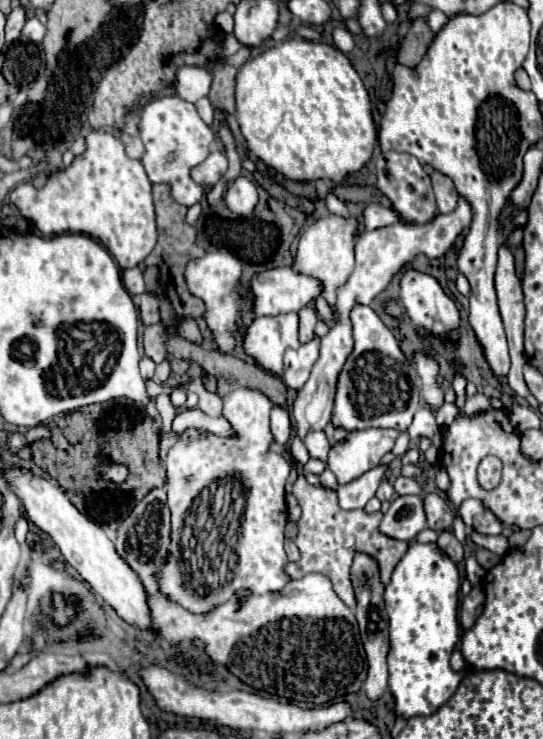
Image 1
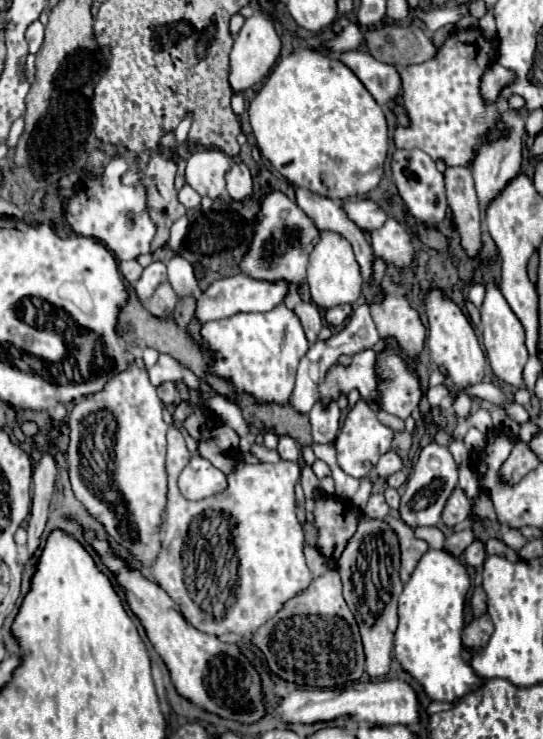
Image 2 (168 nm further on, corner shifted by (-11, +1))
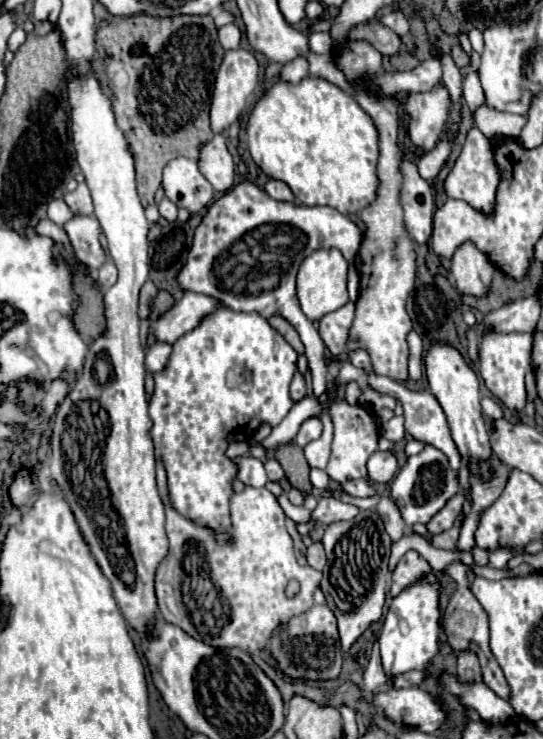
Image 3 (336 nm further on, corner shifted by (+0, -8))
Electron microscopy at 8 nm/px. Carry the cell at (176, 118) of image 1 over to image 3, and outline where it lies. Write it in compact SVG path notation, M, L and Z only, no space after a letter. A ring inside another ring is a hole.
M162 199L162 203L158 205L160 209L160 215L168 221L176 221L176 213L178 213L178 207L170 201L170 199Z

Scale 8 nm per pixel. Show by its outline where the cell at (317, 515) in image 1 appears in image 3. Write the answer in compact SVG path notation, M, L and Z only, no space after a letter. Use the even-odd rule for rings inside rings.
M408 551L398 567L392 573L392 585L390 585L390 593L392 597L396 597L400 591L404 591L408 585L424 579L428 573L432 573L430 563L418 553L418 551Z

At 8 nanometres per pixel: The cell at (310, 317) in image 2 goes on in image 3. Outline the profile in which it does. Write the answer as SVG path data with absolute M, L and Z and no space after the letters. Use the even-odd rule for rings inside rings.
M274 315L274 317L270 317L268 319L268 323L292 345L292 349L298 353L298 355L302 355L304 353L304 345L300 343L300 337L296 335L296 329L286 321L286 319L282 319L282 317L278 317L278 315Z

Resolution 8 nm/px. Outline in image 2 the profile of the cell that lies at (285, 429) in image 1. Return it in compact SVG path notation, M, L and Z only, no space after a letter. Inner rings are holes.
M283 434L283 436L279 438L279 448L277 448L277 452L279 452L279 456L281 456L283 460L293 460L293 462L297 462L297 460L299 460L299 454L301 454L301 444L299 444L297 440L293 440L291 436Z

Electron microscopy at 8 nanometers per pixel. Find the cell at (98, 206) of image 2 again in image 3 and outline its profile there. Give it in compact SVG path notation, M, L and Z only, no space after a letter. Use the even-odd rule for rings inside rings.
M74 217L64 225L76 257L90 269L100 269L104 265L104 249L100 245L100 223L96 217Z

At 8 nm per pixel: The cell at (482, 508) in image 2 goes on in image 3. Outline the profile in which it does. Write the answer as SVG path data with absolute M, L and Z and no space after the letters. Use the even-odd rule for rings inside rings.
M460 514L452 529L448 529L444 533L438 533L438 535L432 535L432 539L430 539L432 545L438 547L438 549L454 549L456 543L458 543L458 533L460 533L460 525L462 525L463 518L463 514Z

